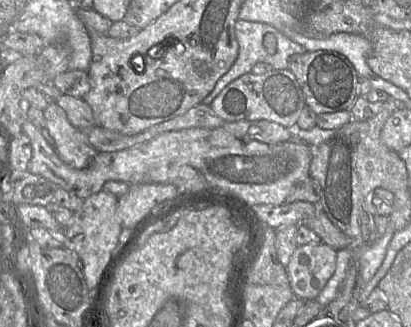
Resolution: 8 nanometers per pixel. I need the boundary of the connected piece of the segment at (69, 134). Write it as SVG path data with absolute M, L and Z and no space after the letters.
M55 101L45 108L44 118L60 159L72 168L87 168L98 152L89 144L85 133L69 122L66 112Z

